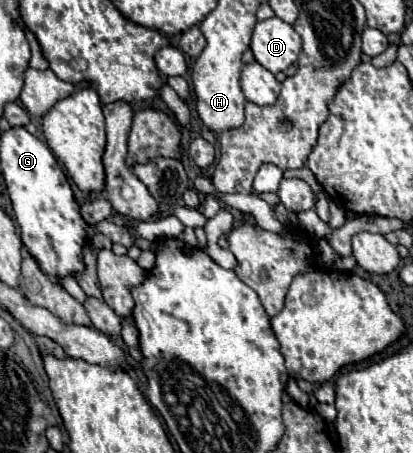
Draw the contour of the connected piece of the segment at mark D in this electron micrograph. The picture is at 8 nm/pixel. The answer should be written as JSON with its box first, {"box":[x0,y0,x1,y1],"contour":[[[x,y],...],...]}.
{"box":[250,16,302,74],"contour":[[[274,16],[256,24],[250,48],[254,60],[272,74],[276,74],[298,60],[302,40],[290,24]]]}

